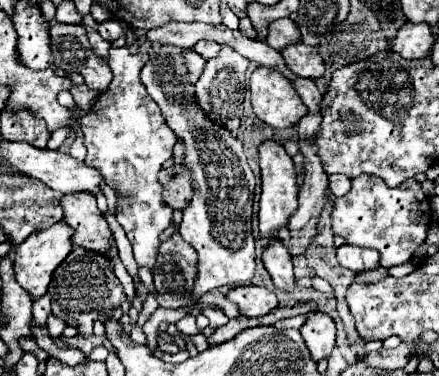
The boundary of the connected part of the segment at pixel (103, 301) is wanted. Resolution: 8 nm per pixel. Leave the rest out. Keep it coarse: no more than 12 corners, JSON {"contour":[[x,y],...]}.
{"contour":[[73,246],[47,294],[53,316],[93,336],[125,302],[111,260]]}

